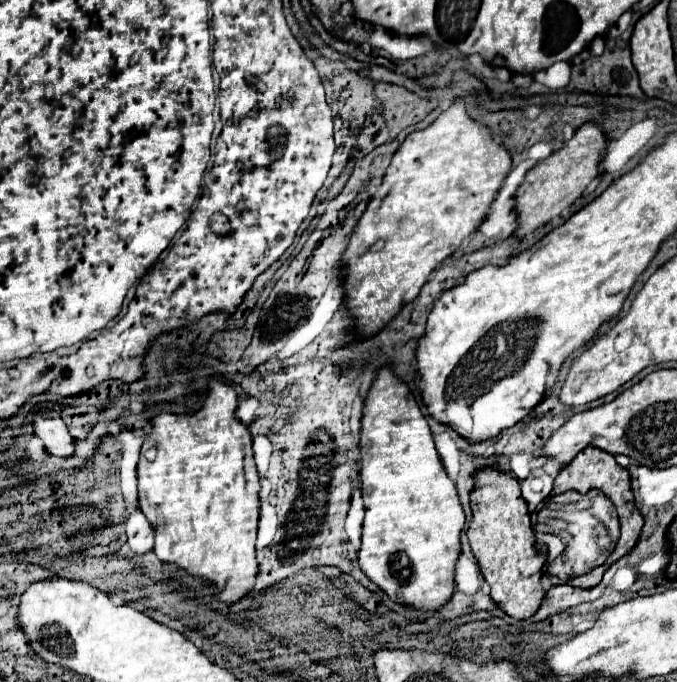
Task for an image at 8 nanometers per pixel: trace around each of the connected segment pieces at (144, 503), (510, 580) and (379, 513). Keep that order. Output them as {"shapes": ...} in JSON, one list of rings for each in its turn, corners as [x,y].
{"shapes":[[[[210,382],[204,406],[196,414],[166,414],[152,420],[152,434],[144,440],[138,462],[138,494],[140,510],[156,532],[154,554],[164,564],[176,564],[194,578],[202,578],[218,588],[220,600],[236,604],[254,590],[256,562],[256,530],[258,530],[258,492],[260,480],[252,456],[252,436],[234,412],[238,396],[232,386]]],[[[494,468],[480,470],[474,478],[476,490],[472,500],[472,524],[468,528],[468,540],[472,554],[490,584],[492,600],[512,618],[526,620],[536,614],[542,600],[546,598],[546,588],[540,584],[542,568],[546,564],[546,550],[536,550],[536,538],[530,522],[528,504],[520,494],[520,484],[514,476],[498,472]]],[[[382,368],[366,396],[366,402],[364,402],[364,410],[362,410],[362,430],[360,430],[360,454],[362,454],[362,470],[360,470],[360,480],[362,480],[362,496],[364,496],[364,506],[366,506],[366,518],[364,518],[364,528],[362,528],[362,548],[358,552],[358,560],[360,560],[360,568],[366,572],[366,576],[378,584],[380,590],[384,590],[390,600],[402,604],[402,606],[408,606],[408,608],[414,608],[414,610],[440,610],[442,606],[446,606],[450,600],[452,600],[452,594],[456,590],[456,582],[454,582],[454,568],[456,568],[456,562],[458,562],[458,556],[460,556],[460,532],[464,528],[464,510],[460,506],[460,500],[458,500],[458,494],[456,494],[456,486],[454,482],[448,478],[440,458],[438,458],[438,452],[434,448],[434,438],[432,438],[432,432],[428,428],[428,422],[426,418],[422,416],[414,396],[410,394],[408,386],[404,382],[400,382],[390,368]]]]}

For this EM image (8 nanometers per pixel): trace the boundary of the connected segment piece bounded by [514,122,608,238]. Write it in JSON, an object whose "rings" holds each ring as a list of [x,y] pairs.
{"rings":[[[584,124],[578,128],[574,138],[558,152],[536,164],[520,184],[520,188],[514,194],[514,210],[518,216],[518,228],[514,232],[516,238],[524,238],[526,234],[534,232],[536,228],[544,226],[552,218],[560,216],[560,212],[574,204],[576,198],[580,198],[586,188],[598,178],[598,164],[602,160],[602,152],[606,150],[606,136],[596,124]]]}

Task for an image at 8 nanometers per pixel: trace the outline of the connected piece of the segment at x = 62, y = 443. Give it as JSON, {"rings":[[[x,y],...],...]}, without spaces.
{"rings":[[[48,410],[34,414],[34,432],[46,444],[46,450],[52,456],[70,458],[74,454],[74,438],[68,432],[68,426],[58,416],[58,412]]]}

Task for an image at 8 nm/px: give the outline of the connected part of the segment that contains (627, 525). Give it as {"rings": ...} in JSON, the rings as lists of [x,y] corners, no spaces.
{"rings":[[[586,448],[582,450],[566,468],[560,470],[558,478],[554,480],[554,490],[552,494],[562,494],[562,492],[568,492],[568,488],[576,488],[576,492],[588,492],[592,488],[598,488],[602,490],[614,504],[616,504],[616,510],[620,512],[620,526],[622,526],[622,534],[620,534],[620,540],[616,544],[616,552],[612,552],[612,556],[608,558],[608,564],[602,564],[600,568],[588,572],[588,576],[578,576],[576,580],[570,580],[568,584],[570,586],[576,586],[576,588],[594,588],[600,584],[604,572],[616,562],[620,560],[622,556],[630,554],[630,550],[636,546],[638,538],[640,538],[640,530],[644,526],[644,520],[642,520],[642,514],[640,510],[636,508],[634,504],[634,494],[632,494],[632,488],[630,488],[630,474],[628,470],[624,470],[622,466],[616,464],[614,456],[600,450],[600,448]]]}

